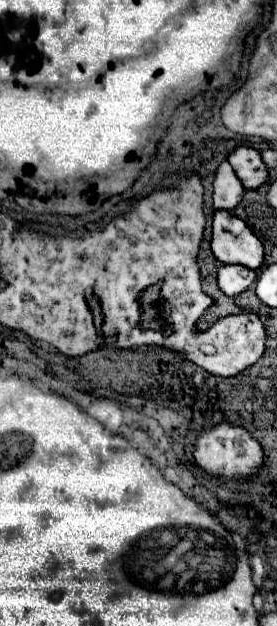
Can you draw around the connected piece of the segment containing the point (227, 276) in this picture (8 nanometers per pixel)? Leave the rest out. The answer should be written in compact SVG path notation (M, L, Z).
M221 264L217 270L219 288L227 296L237 296L237 294L245 292L255 282L255 278L257 278L257 272L247 266L241 266L241 264L235 264L235 266Z

